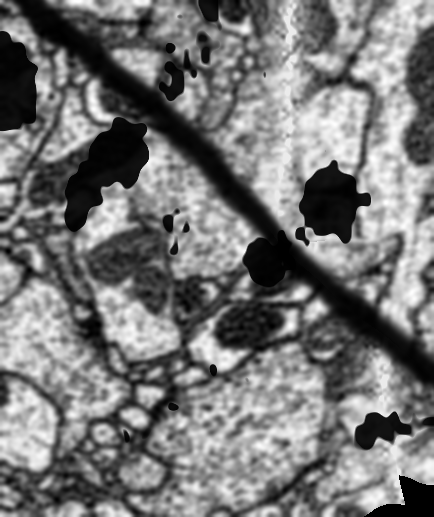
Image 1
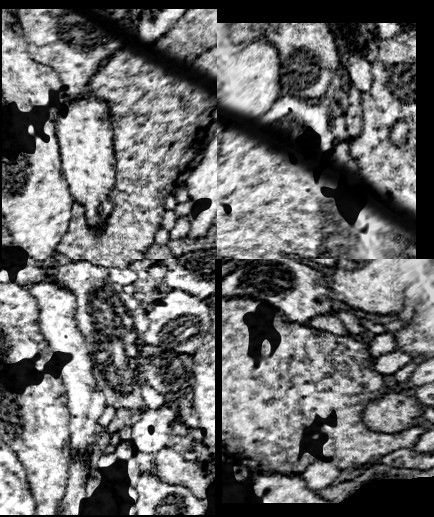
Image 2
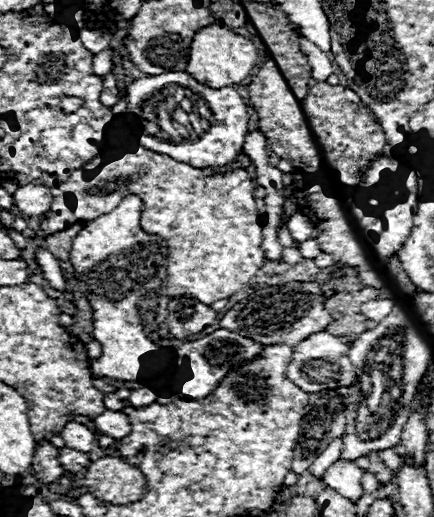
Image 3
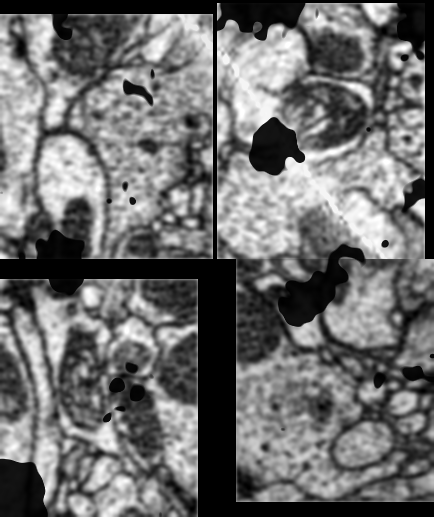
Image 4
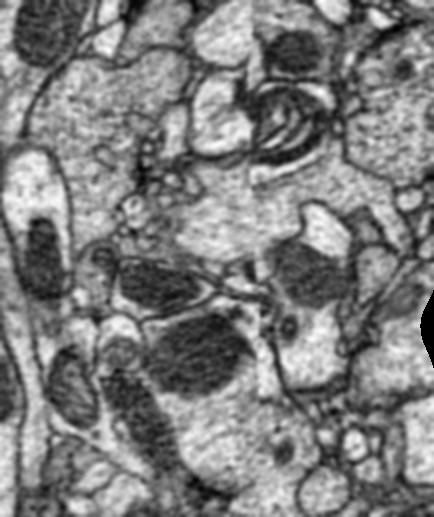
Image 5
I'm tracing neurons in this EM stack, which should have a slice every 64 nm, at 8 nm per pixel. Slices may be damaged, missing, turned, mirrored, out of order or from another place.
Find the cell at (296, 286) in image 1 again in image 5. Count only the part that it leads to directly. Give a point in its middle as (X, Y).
(140, 289)

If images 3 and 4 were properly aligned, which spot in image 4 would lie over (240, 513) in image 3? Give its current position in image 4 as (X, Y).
(243, 475)

